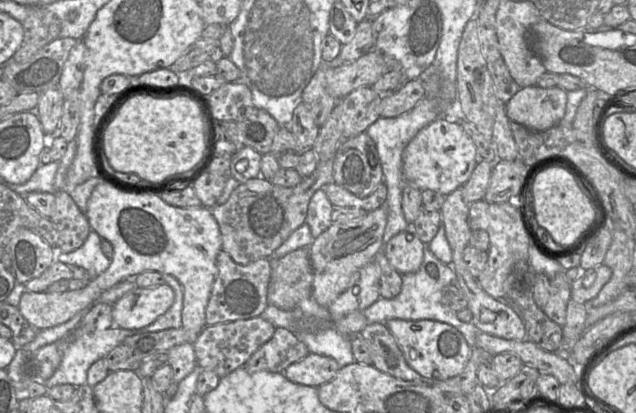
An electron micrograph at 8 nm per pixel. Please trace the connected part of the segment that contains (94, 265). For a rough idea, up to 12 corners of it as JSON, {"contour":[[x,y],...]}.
{"contour":[[93,230],[80,248],[57,251],[56,260],[86,269],[91,279],[111,260]]}

